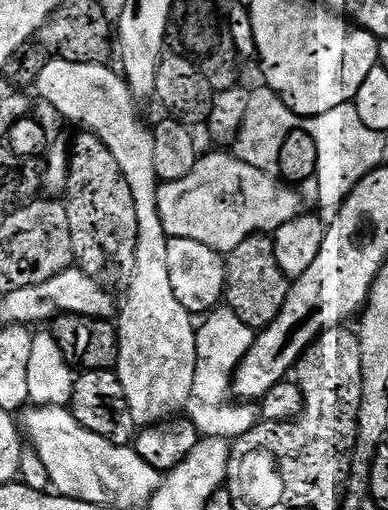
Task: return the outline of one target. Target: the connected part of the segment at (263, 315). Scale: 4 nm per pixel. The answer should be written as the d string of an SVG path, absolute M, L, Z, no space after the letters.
M272 236L248 237L246 241L239 243L239 247L234 253L228 254L224 300L227 302L228 309L235 315L239 315L239 319L243 319L243 323L247 323L254 331L266 329L277 318L279 311L283 311L283 307L287 303L290 284L290 278L286 277L284 271L279 267L279 259L275 259Z

